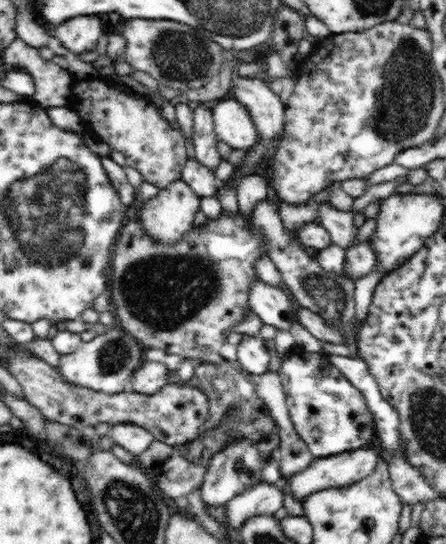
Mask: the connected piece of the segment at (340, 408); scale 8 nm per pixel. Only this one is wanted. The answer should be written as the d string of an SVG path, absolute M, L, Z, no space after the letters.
M305 352L288 356L278 370L286 405L298 436L315 458L328 457L368 446L375 426L364 395L331 363L324 353Z

